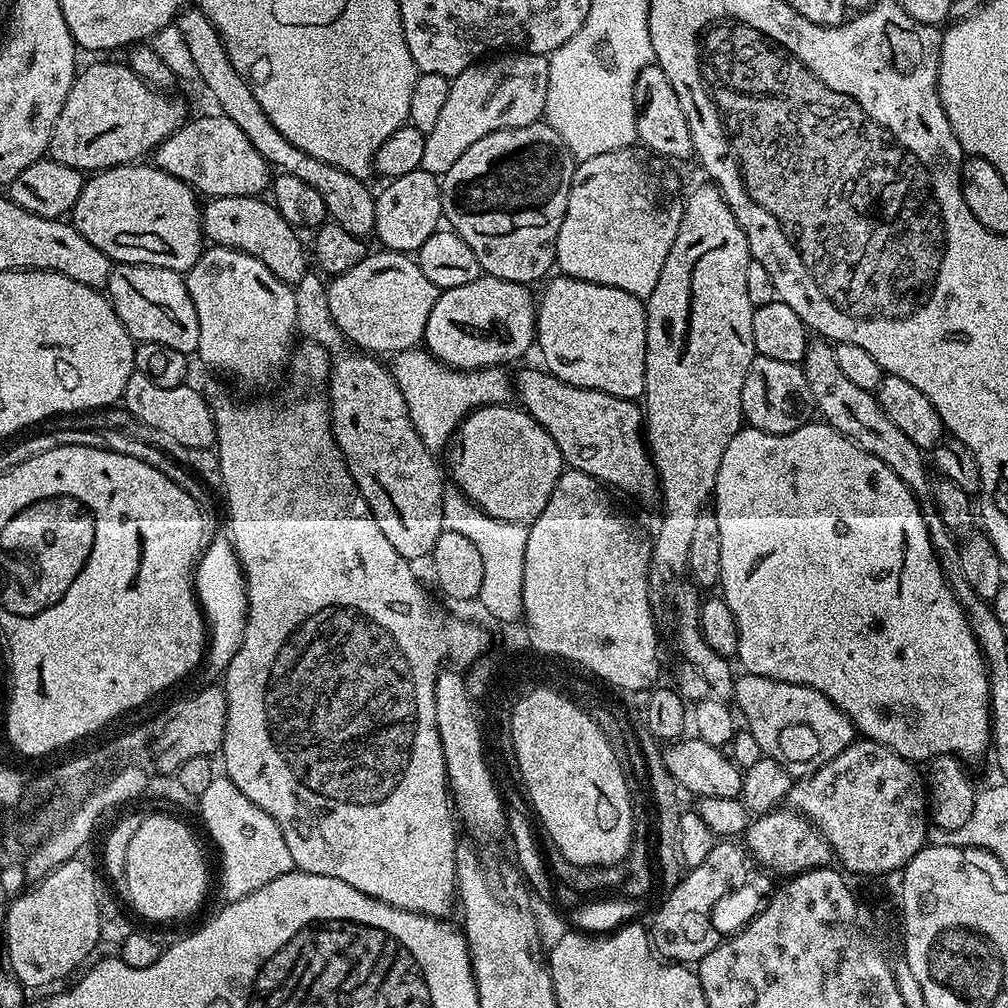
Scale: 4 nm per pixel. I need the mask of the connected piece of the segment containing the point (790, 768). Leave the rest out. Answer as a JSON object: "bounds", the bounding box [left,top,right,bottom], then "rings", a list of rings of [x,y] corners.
{"bounds":[732,674,858,778],"rings":[[[740,674],[735,677],[732,699],[763,755],[778,762],[793,778],[811,776],[826,766],[826,762],[838,758],[838,754],[842,754],[842,750],[846,750],[858,736],[846,713],[838,710],[838,706],[834,706],[821,692],[805,684]]]}

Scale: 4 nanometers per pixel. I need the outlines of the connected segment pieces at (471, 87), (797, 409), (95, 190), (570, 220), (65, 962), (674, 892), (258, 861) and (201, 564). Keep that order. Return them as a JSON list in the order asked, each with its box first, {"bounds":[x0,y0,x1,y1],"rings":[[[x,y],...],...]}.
[{"bounds":[420,50,548,178],"rings":[[[519,50],[496,54],[471,64],[462,70],[462,74],[451,77],[451,82],[450,95],[438,113],[438,122],[434,130],[425,135],[422,146],[420,167],[437,178],[443,178],[446,170],[450,170],[450,166],[454,166],[478,138],[486,138],[486,134],[498,130],[530,126],[544,116],[548,56]]]},{"bounds":[742,355,814,436],"rings":[[[756,355],[750,362],[750,370],[746,370],[746,382],[742,386],[742,410],[744,420],[751,427],[779,436],[809,423],[814,416],[814,405],[803,367]]]},{"bounds":[70,162,206,274],"rings":[[[148,162],[119,164],[113,168],[106,168],[89,175],[82,186],[82,194],[78,194],[78,202],[72,208],[70,222],[80,231],[82,238],[86,238],[86,242],[98,246],[98,250],[105,252],[109,260],[117,264],[148,264],[152,268],[165,268],[166,270],[174,270],[181,274],[187,274],[206,247],[206,237],[203,228],[200,226],[201,201],[198,199],[197,193],[186,182],[182,182],[178,178],[166,174],[163,170],[153,166],[151,163],[148,163],[149,165],[144,163]]]},{"bounds":[556,147,683,298],"rings":[[[635,147],[620,148],[610,154],[595,155],[577,165],[572,176],[570,198],[566,202],[566,214],[562,218],[562,230],[558,230],[556,239],[556,264],[565,276],[614,286],[626,290],[631,296],[647,298],[657,285],[666,255],[677,237],[683,201],[677,198],[677,178],[664,171],[665,161],[655,154],[647,156],[637,150]]]},{"bounds":[2,859,101,989],"rings":[[[83,859],[67,860],[62,866],[58,866],[50,874],[46,874],[42,879],[35,881],[31,885],[32,889],[29,892],[24,892],[20,897],[13,899],[8,905],[8,912],[2,918],[4,924],[4,952],[8,955],[7,971],[16,977],[18,983],[23,984],[25,989],[44,988],[47,984],[56,984],[59,980],[64,980],[92,951],[95,950],[96,944],[101,943],[100,927],[98,926],[98,898],[100,897],[101,889],[96,888],[96,876],[92,873],[92,868],[88,864],[83,864]]]},{"bounds":[649,840,752,966],"rings":[[[730,840],[715,843],[706,858],[671,887],[671,893],[657,910],[652,924],[649,923],[649,940],[655,955],[667,963],[688,966],[698,964],[706,954],[716,949],[722,942],[722,935],[711,922],[710,910],[722,896],[745,884],[750,866],[752,862],[747,849],[739,843]]]},{"bounds":[198,775,293,901],"rings":[[[217,775],[198,798],[198,804],[204,828],[220,851],[220,892],[225,901],[246,898],[266,886],[266,882],[274,882],[274,878],[293,871],[290,846],[286,846],[286,838],[282,838],[276,820],[266,810],[254,806],[227,776]]]},{"bounds":[194,535,247,679],"rings":[[[227,535],[211,537],[205,545],[194,573],[194,587],[210,635],[202,668],[208,677],[219,679],[240,649],[247,620],[247,585],[232,541]]]}]

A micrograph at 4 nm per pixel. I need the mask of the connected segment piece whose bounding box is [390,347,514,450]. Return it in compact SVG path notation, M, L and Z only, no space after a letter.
M419 347L395 353L391 360L390 371L402 390L402 398L406 398L410 422L414 422L414 430L418 430L424 445L433 450L447 449L456 429L475 408L486 404L508 404L514 396L513 377L507 376L504 373L507 371L500 366L471 370L450 368Z

